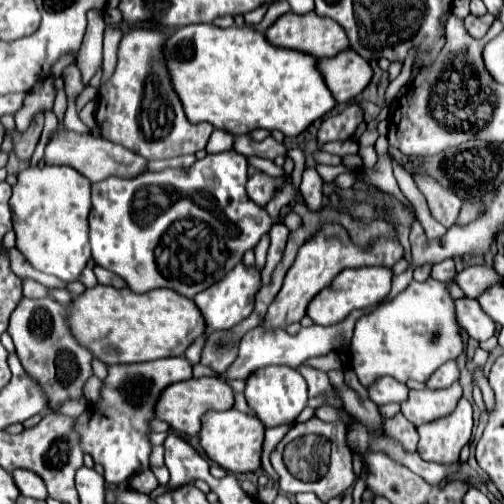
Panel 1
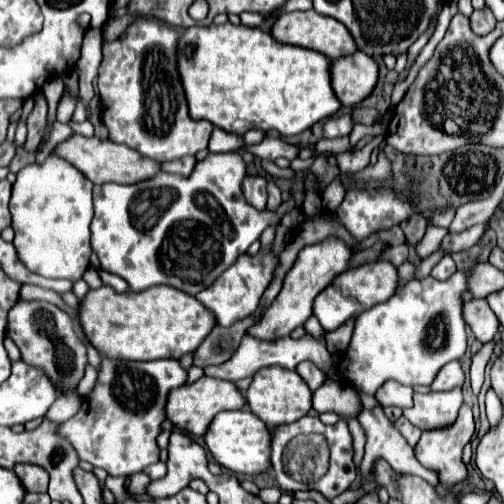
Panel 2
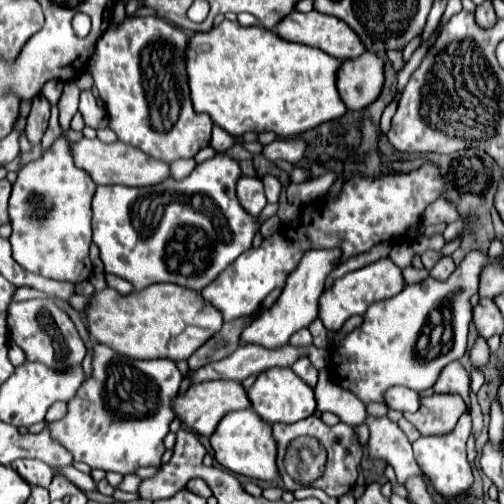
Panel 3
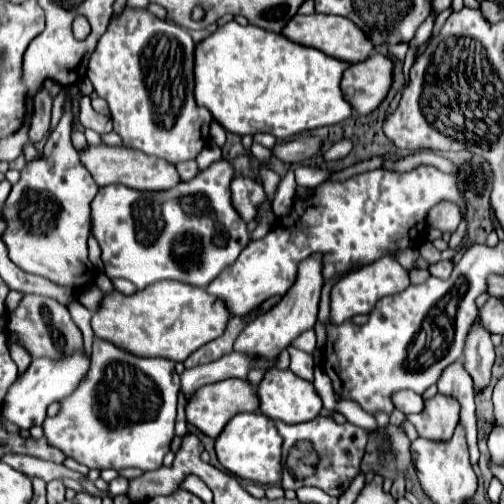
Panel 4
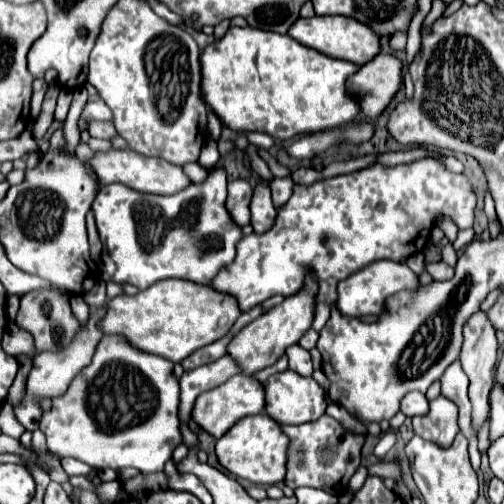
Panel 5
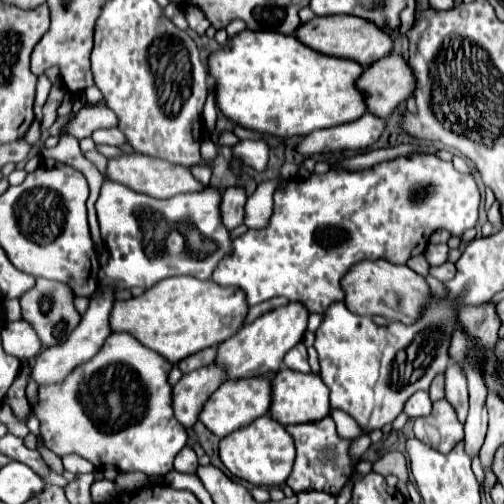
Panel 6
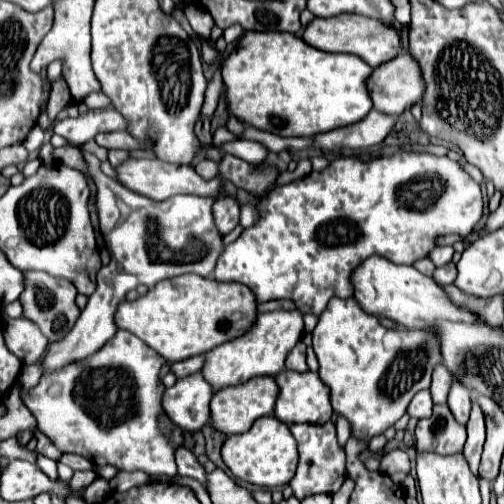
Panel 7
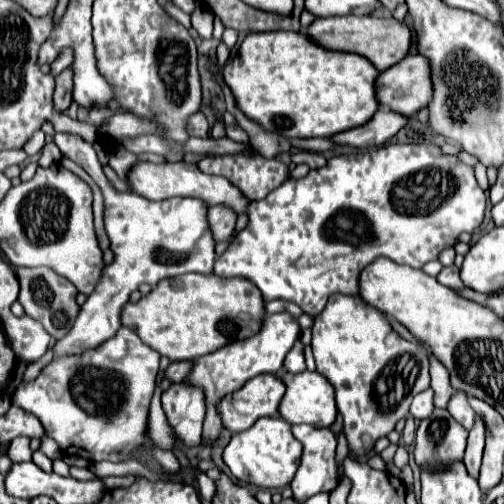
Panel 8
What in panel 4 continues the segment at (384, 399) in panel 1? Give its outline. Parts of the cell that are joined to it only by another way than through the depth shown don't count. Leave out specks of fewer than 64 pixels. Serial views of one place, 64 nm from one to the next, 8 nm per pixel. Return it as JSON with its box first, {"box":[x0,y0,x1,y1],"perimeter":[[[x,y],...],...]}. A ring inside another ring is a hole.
{"box":[392,390,424,414],"perimeter":[[[404,390],[404,392],[394,392],[392,394],[392,402],[394,408],[404,412],[404,414],[414,414],[414,412],[422,412],[424,408],[424,400],[420,394],[412,392],[412,390]]]}

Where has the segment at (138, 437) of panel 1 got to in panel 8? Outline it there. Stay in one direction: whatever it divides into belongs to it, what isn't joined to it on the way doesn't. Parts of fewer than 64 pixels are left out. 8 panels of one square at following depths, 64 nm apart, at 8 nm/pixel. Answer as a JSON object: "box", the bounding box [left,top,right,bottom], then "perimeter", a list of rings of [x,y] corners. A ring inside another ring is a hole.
{"box":[14,328,180,474],"perimeter":[[[120,328],[120,332],[106,340],[100,348],[88,350],[80,356],[68,356],[52,360],[42,374],[34,382],[22,382],[14,392],[14,404],[38,416],[44,424],[44,430],[50,438],[54,438],[64,454],[78,454],[86,460],[110,460],[110,462],[124,462],[124,460],[138,460],[138,462],[152,462],[160,466],[168,474],[180,472],[180,464],[170,450],[162,450],[152,444],[148,438],[148,412],[150,400],[156,388],[156,374],[158,374],[160,354],[152,352],[134,330]]]}

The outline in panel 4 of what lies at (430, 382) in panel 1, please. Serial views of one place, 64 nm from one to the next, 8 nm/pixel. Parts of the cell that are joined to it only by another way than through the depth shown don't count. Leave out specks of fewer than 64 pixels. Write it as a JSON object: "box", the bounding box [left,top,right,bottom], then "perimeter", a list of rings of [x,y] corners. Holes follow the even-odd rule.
{"box":[438,362,480,466],"perimeter":[[[454,362],[450,364],[440,380],[438,380],[438,392],[446,394],[446,396],[454,396],[458,398],[458,402],[462,404],[462,412],[460,412],[460,422],[466,428],[466,440],[472,466],[476,466],[479,461],[480,452],[478,448],[478,431],[477,422],[474,418],[476,412],[476,404],[474,404],[474,390],[472,390],[472,378],[468,376],[468,372],[464,370],[462,362]]]}

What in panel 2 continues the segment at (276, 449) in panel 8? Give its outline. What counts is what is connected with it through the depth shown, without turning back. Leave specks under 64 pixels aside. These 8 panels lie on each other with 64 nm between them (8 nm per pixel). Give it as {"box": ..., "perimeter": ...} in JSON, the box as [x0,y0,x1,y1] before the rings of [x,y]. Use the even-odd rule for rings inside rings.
{"box":[204,410,270,474],"perimeter":[[[232,410],[220,412],[208,432],[204,434],[204,442],[214,456],[214,460],[234,474],[262,474],[270,468],[270,432],[268,426],[258,420],[250,410]]]}

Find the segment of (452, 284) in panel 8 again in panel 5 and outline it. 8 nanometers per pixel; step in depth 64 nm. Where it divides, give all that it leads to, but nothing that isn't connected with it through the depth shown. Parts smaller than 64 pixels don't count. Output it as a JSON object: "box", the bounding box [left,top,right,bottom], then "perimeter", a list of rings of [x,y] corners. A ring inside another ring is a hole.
{"box":[426,260,454,280],"perimeter":[[[444,260],[428,264],[428,266],[426,266],[426,272],[428,272],[434,280],[450,280],[450,278],[454,276],[454,268],[448,266]]]}

